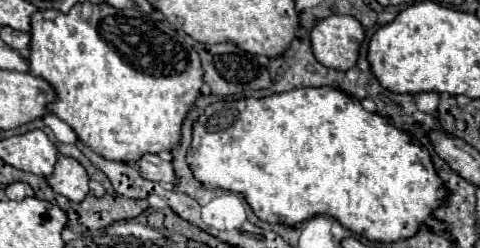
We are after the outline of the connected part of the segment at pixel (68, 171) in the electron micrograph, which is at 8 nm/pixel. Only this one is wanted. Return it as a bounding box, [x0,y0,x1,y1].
[47,156,89,202]

